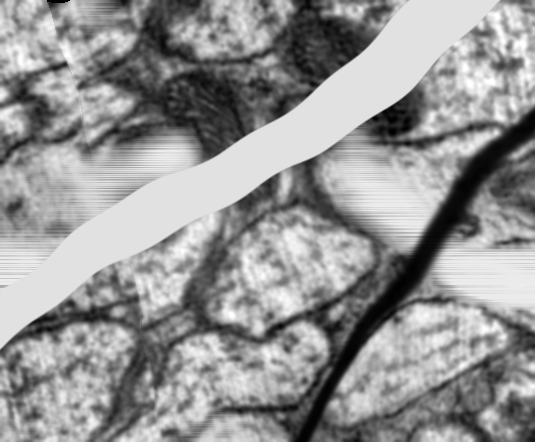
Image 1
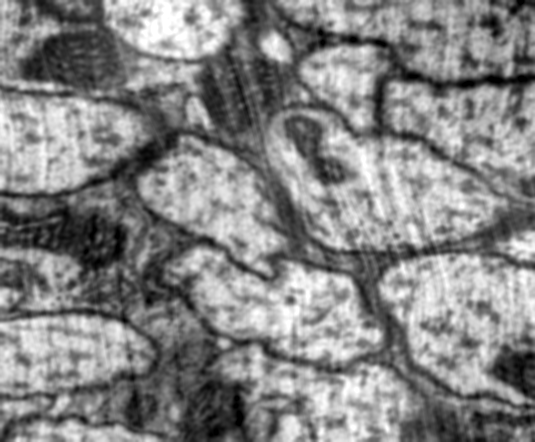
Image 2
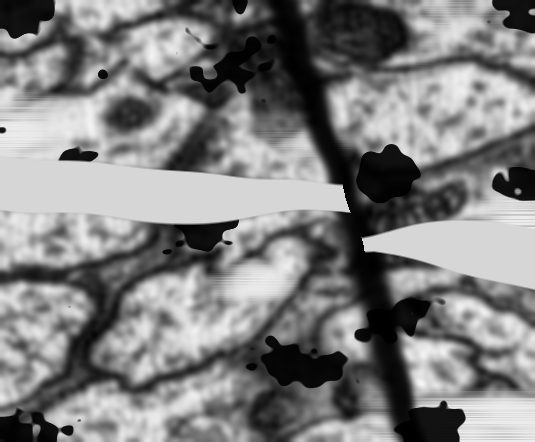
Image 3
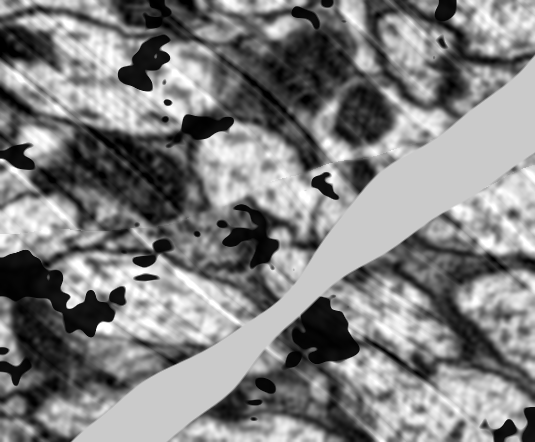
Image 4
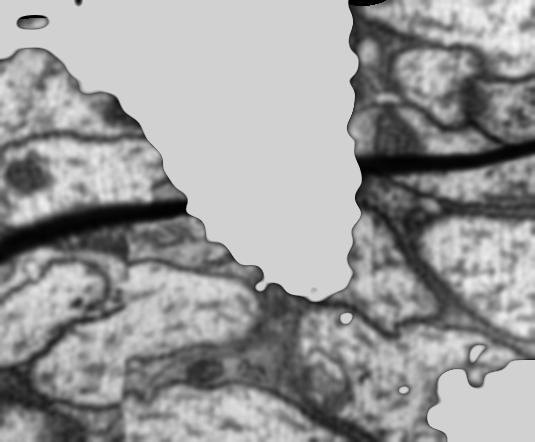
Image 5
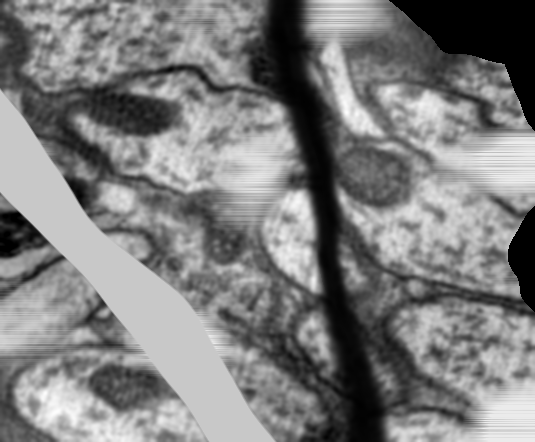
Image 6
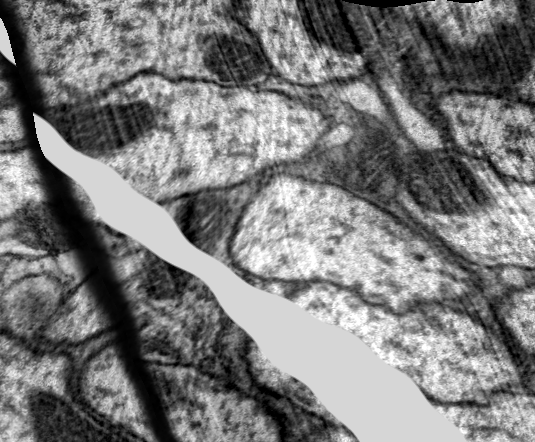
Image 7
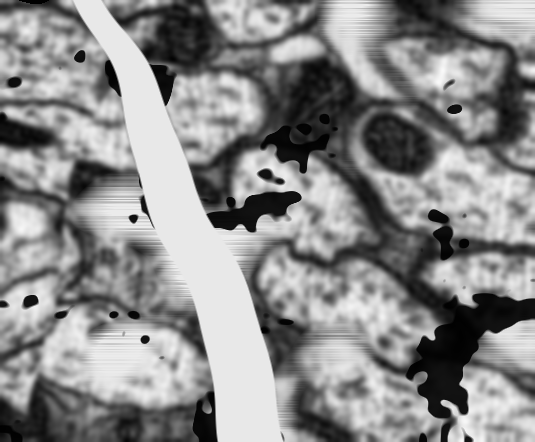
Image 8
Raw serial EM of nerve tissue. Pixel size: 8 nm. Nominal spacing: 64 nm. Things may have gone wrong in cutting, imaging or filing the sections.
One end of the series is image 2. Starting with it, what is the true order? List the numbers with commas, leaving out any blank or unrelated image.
2, 3, 1, 5, 4, 8, 6, 7

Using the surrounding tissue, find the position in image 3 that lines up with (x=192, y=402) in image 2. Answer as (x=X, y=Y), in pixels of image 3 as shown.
(x=289, y=396)

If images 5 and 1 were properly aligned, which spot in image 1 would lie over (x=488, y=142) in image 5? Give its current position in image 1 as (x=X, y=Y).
(x=6, y=164)

